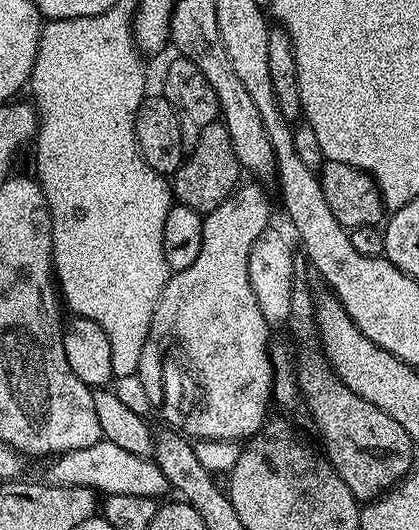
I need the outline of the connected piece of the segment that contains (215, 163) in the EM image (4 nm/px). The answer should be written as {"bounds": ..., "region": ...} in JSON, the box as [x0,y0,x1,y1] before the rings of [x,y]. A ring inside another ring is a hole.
{"bounds":[172,121,240,213],"region":[[[216,121],[212,125],[204,125],[196,145],[189,148],[188,154],[183,158],[182,168],[172,176],[172,195],[188,209],[205,213],[216,209],[216,205],[234,194],[240,183],[238,175],[240,176],[240,168],[236,152],[232,149],[232,137],[228,137],[226,126]]]}

